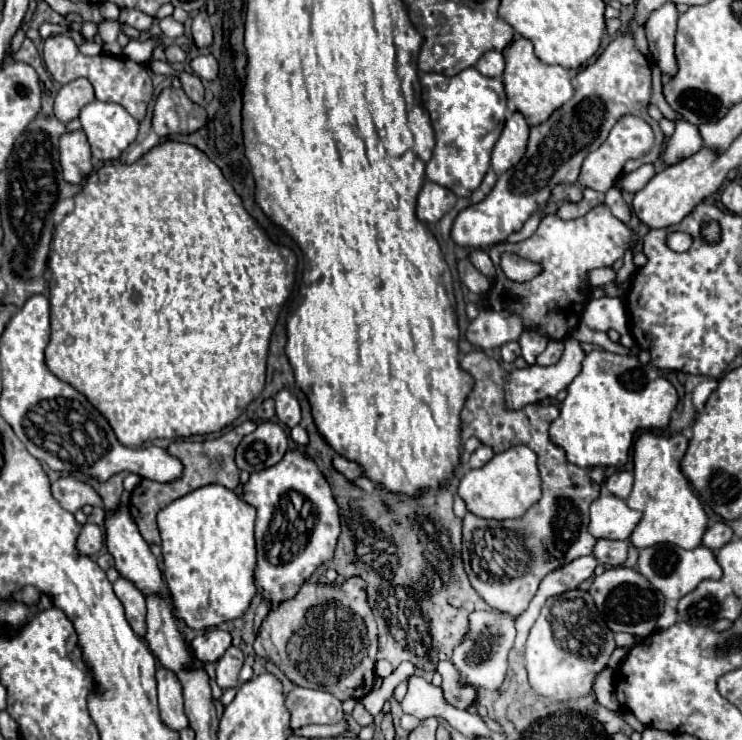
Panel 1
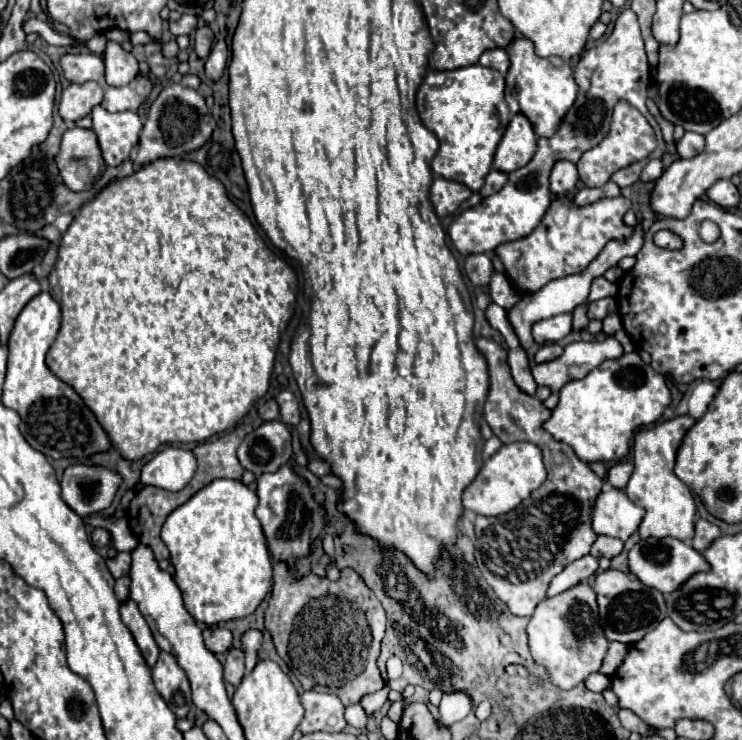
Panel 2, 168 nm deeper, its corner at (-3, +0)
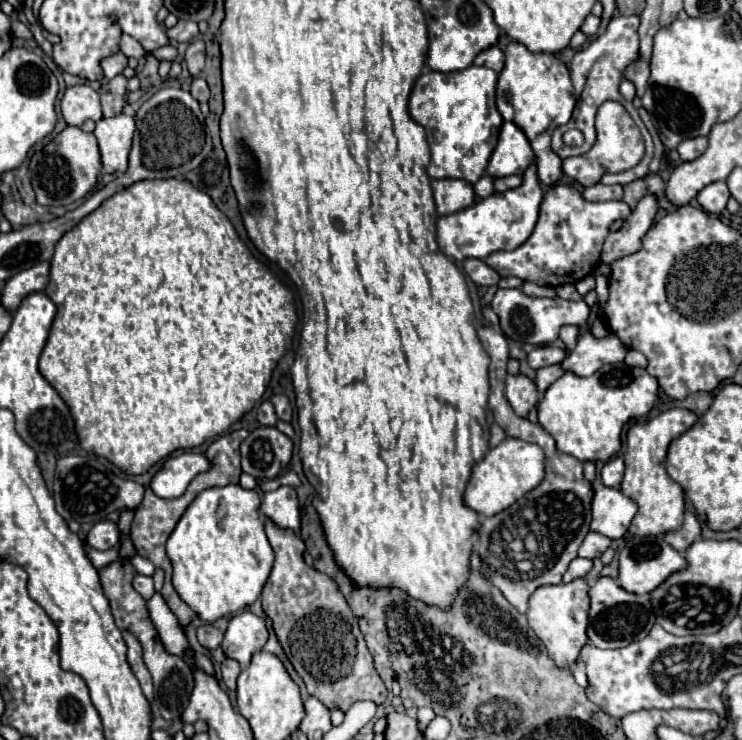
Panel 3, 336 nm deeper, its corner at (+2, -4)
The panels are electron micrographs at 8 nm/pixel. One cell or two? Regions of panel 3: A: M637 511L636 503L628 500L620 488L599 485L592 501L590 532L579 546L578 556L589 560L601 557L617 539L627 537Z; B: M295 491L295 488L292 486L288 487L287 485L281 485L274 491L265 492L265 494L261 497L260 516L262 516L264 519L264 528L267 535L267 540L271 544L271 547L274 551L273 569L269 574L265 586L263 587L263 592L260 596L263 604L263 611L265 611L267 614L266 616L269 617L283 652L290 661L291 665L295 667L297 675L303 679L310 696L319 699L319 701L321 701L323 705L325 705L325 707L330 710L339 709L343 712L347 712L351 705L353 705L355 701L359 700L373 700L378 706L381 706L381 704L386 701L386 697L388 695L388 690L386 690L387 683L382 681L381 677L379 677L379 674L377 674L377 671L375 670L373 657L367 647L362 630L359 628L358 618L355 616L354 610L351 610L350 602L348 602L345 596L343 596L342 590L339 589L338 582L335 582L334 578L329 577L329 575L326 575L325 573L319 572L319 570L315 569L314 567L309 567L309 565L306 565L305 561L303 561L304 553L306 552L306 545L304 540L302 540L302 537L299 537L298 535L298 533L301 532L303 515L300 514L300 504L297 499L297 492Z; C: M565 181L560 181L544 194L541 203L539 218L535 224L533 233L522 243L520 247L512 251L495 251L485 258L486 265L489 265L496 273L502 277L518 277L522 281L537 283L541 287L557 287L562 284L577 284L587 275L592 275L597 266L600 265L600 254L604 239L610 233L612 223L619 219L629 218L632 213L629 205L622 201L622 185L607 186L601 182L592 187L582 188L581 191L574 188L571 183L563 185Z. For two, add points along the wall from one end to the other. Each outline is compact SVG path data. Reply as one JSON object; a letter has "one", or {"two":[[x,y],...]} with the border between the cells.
{"A":{"two":[[590,531],[599,532],[614,541]]},"B":{"two":[[264,519],[271,520],[280,528],[298,532]]},"C":{"two":[[581,191],[580,195],[586,200],[621,200]]}}

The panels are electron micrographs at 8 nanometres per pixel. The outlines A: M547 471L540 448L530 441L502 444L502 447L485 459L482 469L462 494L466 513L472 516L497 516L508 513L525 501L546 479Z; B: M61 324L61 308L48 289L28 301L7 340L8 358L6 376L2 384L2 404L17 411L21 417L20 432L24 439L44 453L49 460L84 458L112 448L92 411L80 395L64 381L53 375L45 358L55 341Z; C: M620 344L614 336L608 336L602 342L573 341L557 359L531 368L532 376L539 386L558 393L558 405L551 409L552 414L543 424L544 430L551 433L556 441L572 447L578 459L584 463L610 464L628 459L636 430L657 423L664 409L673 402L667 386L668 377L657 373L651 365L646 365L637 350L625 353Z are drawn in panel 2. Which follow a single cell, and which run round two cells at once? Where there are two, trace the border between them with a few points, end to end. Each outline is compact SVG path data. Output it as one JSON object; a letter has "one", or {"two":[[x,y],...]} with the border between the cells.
{"A":"one","B":"one","C":{"two":[[624,353],[615,358],[604,360],[580,378],[569,380],[557,392]]}}

